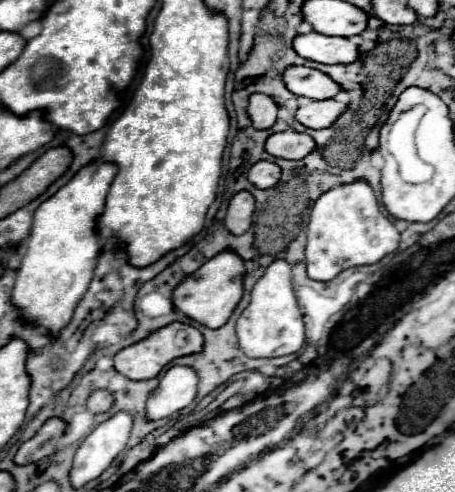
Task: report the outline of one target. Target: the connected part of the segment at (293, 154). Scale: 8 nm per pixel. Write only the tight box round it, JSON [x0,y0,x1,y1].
[266,131,314,159]

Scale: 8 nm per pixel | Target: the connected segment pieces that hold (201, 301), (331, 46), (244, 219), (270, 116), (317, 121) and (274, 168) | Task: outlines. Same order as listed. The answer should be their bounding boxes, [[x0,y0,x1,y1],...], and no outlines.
[[172,251,244,329],[292,31,360,65],[224,191,254,235],[248,93,278,129],[296,99,348,129],[248,161,280,189]]

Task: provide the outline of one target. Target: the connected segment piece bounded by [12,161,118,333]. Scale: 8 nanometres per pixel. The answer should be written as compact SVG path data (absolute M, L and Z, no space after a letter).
M92 161L80 167L64 187L36 209L28 251L20 263L12 291L14 305L36 325L46 325L46 329L58 333L58 329L68 325L78 301L86 293L102 249L96 217L104 211L104 199L116 171L114 163Z

